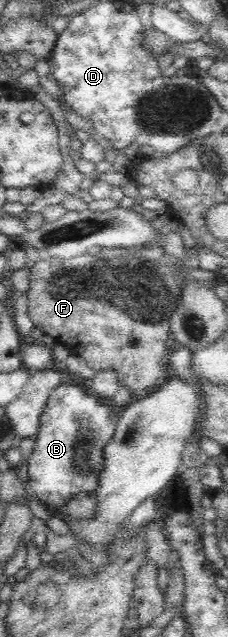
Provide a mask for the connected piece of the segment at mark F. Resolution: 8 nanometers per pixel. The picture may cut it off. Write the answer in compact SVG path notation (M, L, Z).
M151 242L151 244L136 246L130 249L101 249L82 255L75 259L62 260L62 259L40 259L29 272L29 290L27 291L29 316L34 323L34 326L42 332L42 334L50 334L58 340L59 343L64 344L73 355L80 355L85 360L88 367L99 373L100 371L114 370L119 381L119 387L128 389L132 397L142 398L152 394L154 390L162 388L166 384L166 380L171 377L169 368L167 367L166 360L166 341L170 332L170 317L173 316L177 309L177 302L179 296L182 294L183 288L190 282L186 280L183 275L184 270L188 268L186 261L188 255L172 256L168 254L164 247Z

